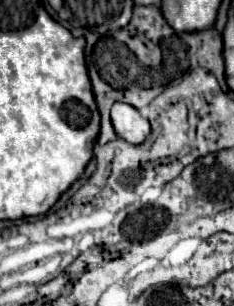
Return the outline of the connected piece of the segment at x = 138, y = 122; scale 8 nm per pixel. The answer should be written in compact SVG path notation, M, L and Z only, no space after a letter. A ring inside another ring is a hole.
M115 103L111 107L111 121L117 135L133 145L143 143L151 131L149 121L141 117L141 113L133 105L127 103Z

